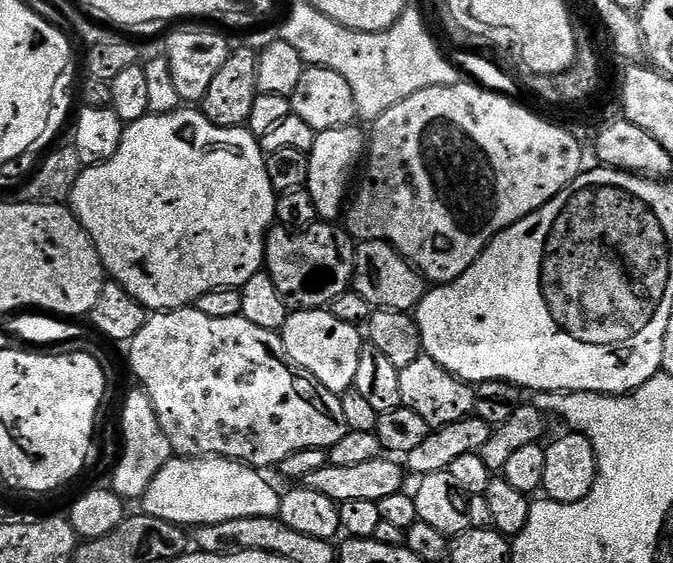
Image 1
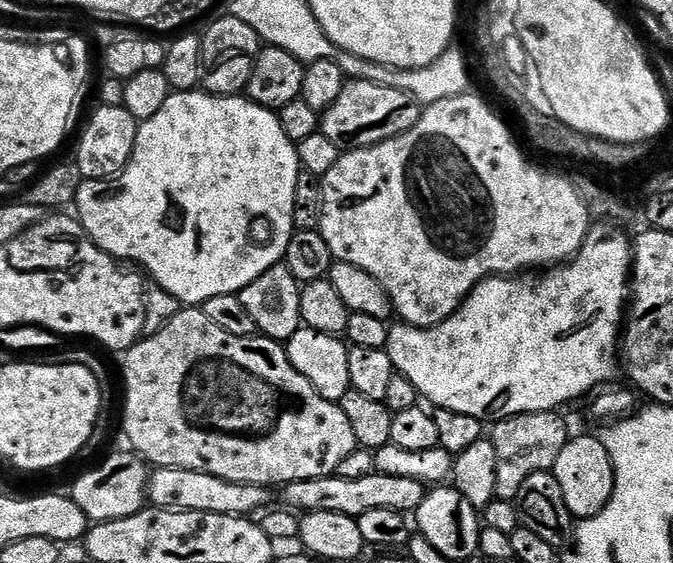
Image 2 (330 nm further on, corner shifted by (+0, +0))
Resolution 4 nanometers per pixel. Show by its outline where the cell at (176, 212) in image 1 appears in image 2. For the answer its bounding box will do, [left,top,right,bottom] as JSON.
[74,90,302,306]

